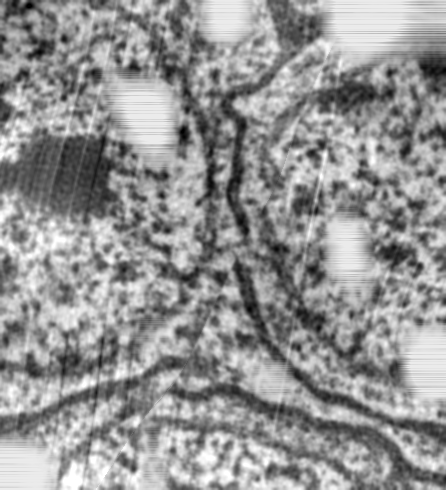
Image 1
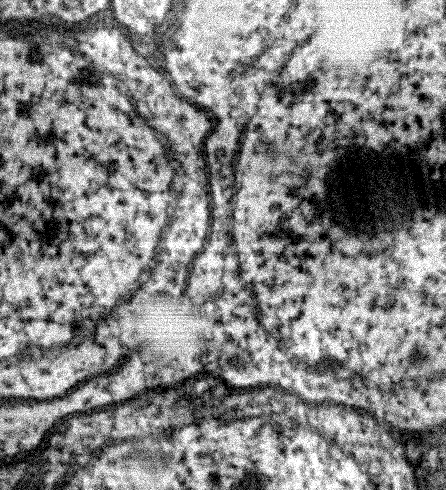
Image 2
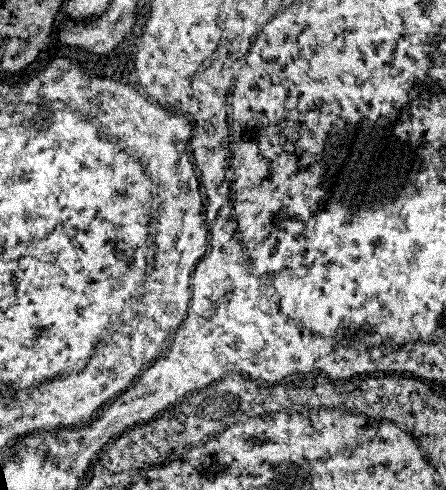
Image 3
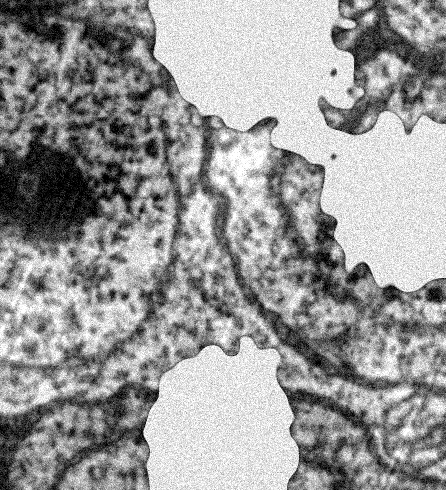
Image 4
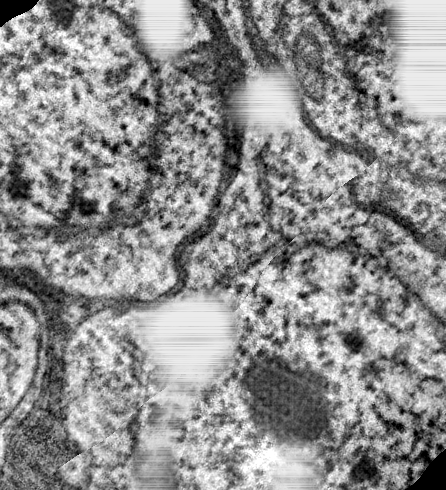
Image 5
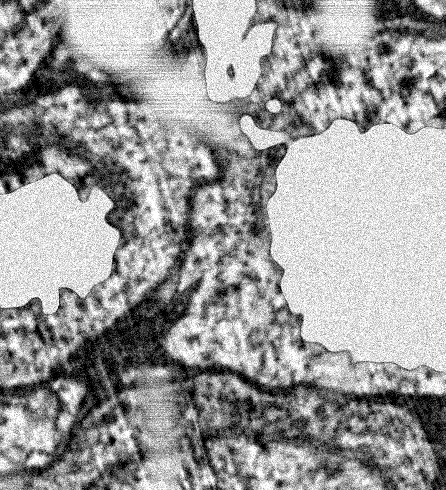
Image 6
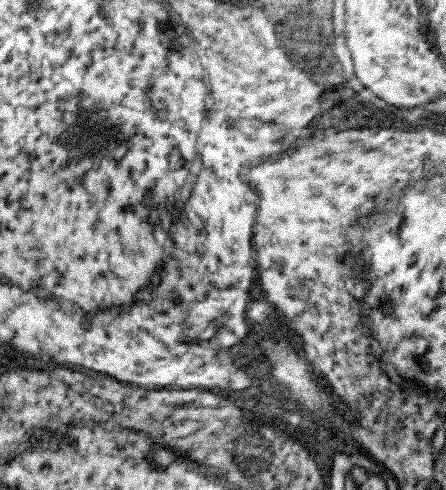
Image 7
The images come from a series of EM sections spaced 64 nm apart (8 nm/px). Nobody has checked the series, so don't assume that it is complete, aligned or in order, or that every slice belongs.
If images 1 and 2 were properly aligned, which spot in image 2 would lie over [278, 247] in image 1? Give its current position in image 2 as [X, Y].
[167, 232]

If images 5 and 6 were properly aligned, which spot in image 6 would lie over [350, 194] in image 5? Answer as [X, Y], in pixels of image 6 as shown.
[291, 386]

